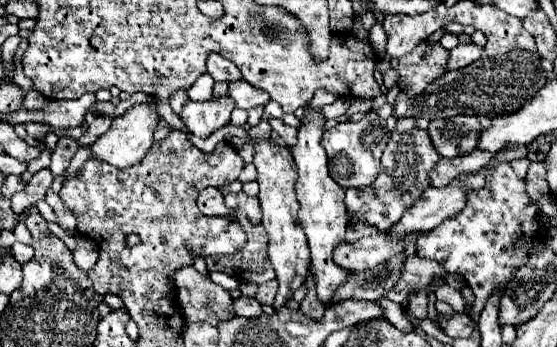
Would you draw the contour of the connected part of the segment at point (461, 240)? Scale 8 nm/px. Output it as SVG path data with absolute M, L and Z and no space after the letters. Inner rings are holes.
M501 163L487 177L483 189L469 193L467 205L461 213L445 219L433 231L419 237L417 251L421 257L439 261L447 271L463 275L475 293L475 303L469 307L469 315L477 321L491 291L505 287L515 275L515 269L527 261L531 237L541 235L537 213L539 209L527 199L523 179L513 173L509 163Z

